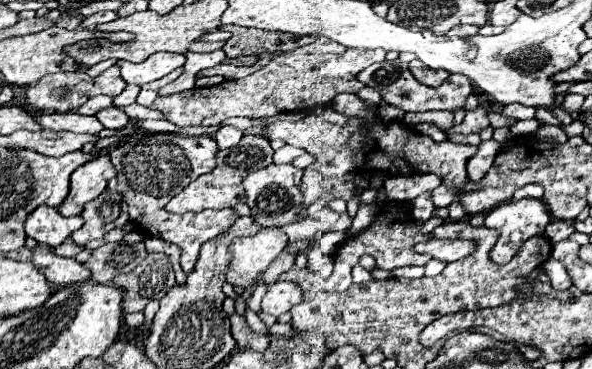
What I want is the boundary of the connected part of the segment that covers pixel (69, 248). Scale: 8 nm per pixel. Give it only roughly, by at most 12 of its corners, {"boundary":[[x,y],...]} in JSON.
{"boundary":[[71,239],[55,247],[55,254],[77,257],[84,247],[75,245]]}

